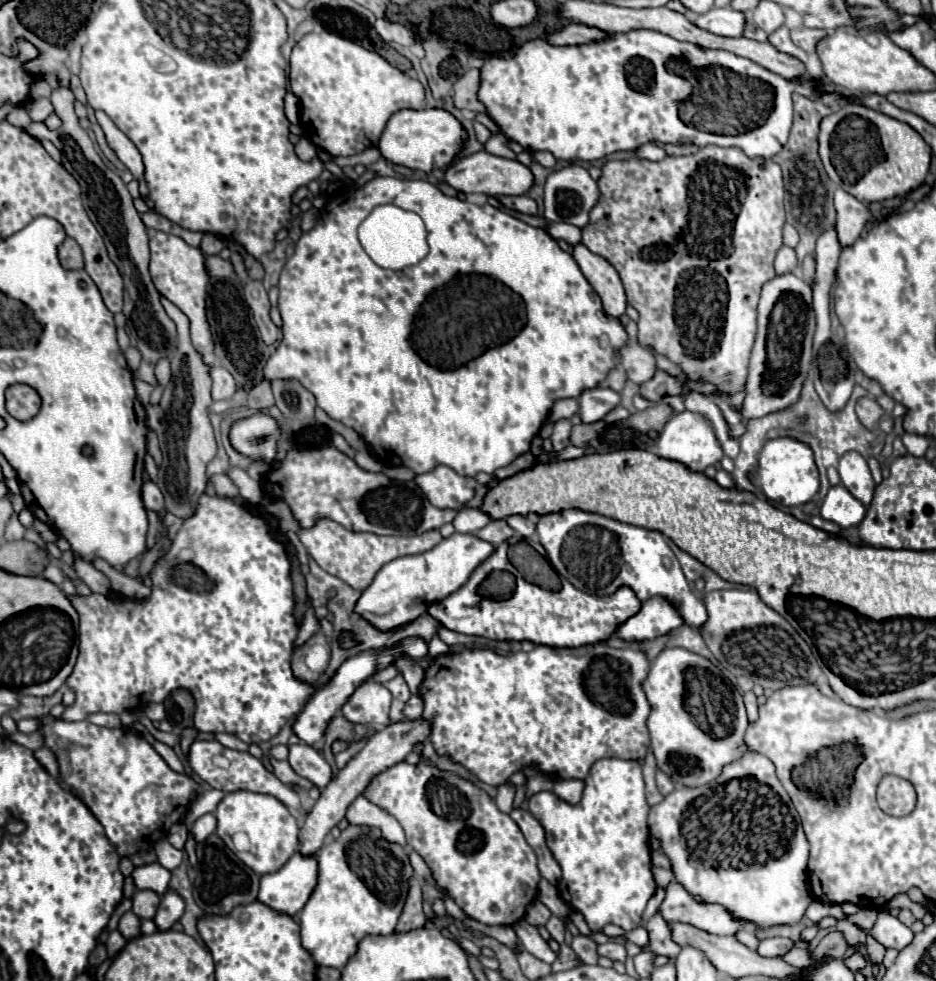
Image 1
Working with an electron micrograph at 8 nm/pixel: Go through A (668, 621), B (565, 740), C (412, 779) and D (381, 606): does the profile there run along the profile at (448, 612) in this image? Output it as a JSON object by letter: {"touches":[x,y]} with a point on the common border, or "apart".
{"A":{"touches":[626,618]},"B":{"touches":[569,647]},"C":"apart","D":{"touches":[459,587]}}

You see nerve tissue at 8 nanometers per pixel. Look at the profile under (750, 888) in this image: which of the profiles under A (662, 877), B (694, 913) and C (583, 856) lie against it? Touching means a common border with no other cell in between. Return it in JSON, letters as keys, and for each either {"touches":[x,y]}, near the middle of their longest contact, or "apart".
{"A":{"touches":[672,873]},"B":{"touches":[712,902]},"C":{"touches":[647,822]}}

